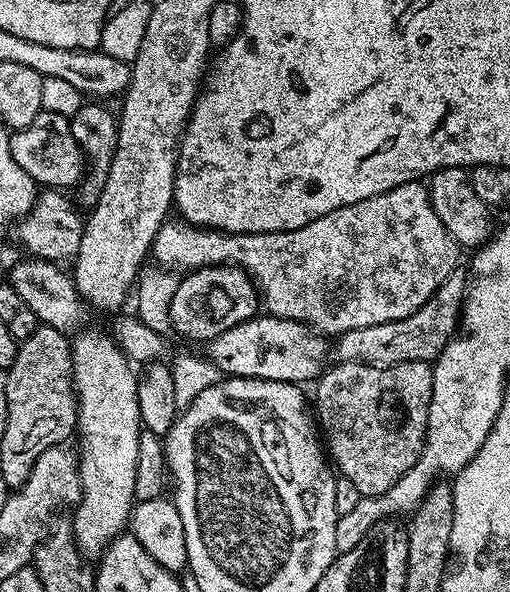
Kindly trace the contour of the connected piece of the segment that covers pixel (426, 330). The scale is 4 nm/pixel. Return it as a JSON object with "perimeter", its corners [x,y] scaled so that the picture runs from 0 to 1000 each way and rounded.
{"perimeter":[[[892,454],[847,495],[847,502],[816,529],[790,539],[761,542],[745,549],[722,549],[706,556],[676,559],[661,568],[661,605],[673,613],[720,613],[731,620],[767,620],[778,613],[824,610],[843,613],[859,605],[890,571],[902,552],[906,512],[914,507],[918,465],[912,456]]]}

